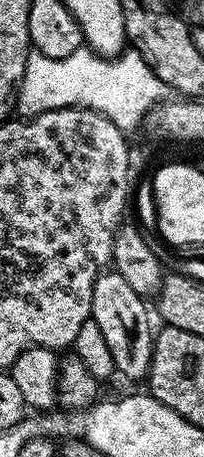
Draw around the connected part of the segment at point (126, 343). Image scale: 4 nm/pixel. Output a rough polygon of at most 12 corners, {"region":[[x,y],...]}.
{"region":[[114,269],[93,285],[91,318],[116,372],[146,380],[153,327],[144,296]]}

